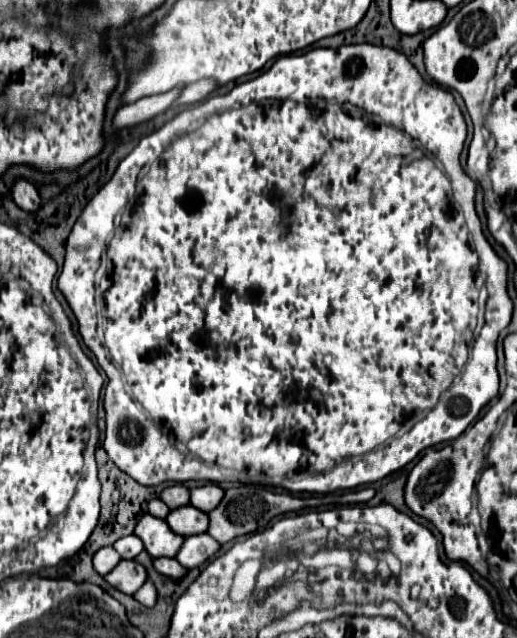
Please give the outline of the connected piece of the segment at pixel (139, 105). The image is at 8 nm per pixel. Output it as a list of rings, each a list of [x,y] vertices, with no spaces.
[[[176,86],[176,90],[170,90],[166,94],[158,94],[158,96],[154,94],[154,96],[142,98],[140,102],[132,102],[128,106],[122,106],[114,116],[114,126],[116,128],[134,126],[134,124],[154,118],[156,114],[164,112],[180,96],[180,90],[184,90],[184,86]]]

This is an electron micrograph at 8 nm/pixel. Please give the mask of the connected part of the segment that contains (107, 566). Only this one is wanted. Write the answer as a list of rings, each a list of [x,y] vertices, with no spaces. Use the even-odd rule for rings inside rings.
[[[112,546],[108,548],[100,548],[96,554],[94,554],[94,568],[98,574],[106,576],[110,570],[116,568],[116,564],[120,562],[120,554],[116,554],[116,550]]]

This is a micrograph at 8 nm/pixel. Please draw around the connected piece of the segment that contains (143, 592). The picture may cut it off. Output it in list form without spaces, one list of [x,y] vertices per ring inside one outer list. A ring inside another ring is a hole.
[[[146,580],[144,586],[134,594],[134,598],[136,598],[140,604],[144,604],[144,606],[154,606],[154,604],[156,604],[156,598],[158,598],[156,586],[154,586],[150,580]]]

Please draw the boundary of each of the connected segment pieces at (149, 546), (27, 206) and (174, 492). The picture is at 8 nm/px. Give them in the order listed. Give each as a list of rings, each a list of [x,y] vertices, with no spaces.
[[[144,514],[138,520],[134,534],[144,542],[144,548],[152,558],[160,558],[160,556],[174,558],[184,542],[180,534],[174,534],[170,530],[166,520],[154,518],[152,514]]]
[[[16,180],[14,188],[12,188],[12,200],[16,202],[18,208],[26,210],[26,212],[34,212],[40,208],[40,194],[38,190],[26,182],[26,180]]]
[[[176,484],[176,486],[166,488],[166,490],[160,494],[160,498],[166,502],[166,506],[170,506],[172,510],[176,510],[176,508],[180,508],[180,506],[190,504],[190,490],[188,490],[186,486],[182,486],[182,484]]]

